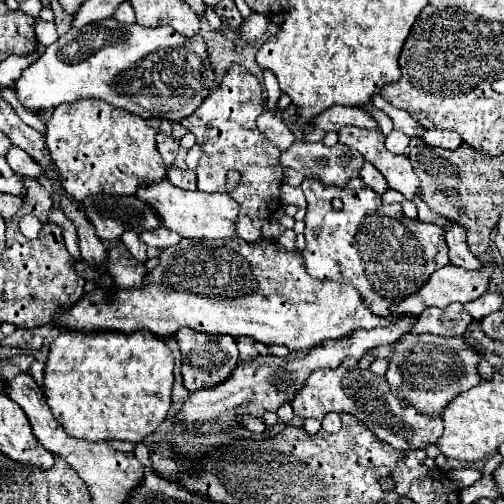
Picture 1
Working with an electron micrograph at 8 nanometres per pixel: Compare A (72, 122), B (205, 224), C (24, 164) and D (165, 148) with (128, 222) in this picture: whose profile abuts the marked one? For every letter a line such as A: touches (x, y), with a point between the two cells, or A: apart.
A: touches (108, 193)
B: touches (151, 207)
C: apart
D: apart

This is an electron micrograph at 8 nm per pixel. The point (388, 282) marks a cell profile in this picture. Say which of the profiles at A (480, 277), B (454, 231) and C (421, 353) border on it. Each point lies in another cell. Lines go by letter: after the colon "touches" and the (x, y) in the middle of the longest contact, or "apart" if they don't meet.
A: touches (418, 289)
B: touches (447, 246)
C: apart

